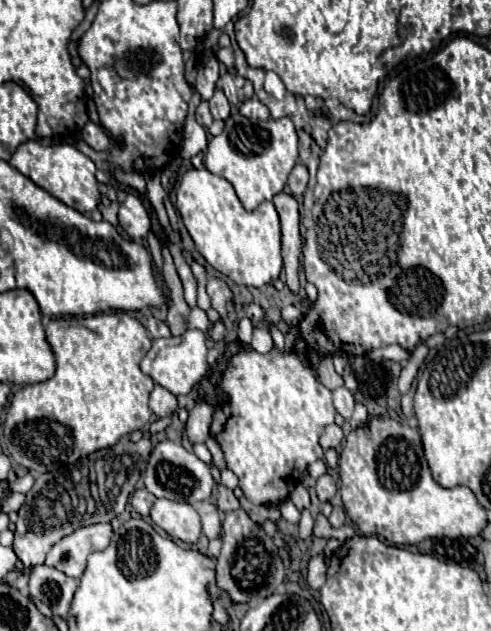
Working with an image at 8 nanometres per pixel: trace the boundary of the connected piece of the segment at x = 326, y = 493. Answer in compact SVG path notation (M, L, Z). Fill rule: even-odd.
M324 474L322 478L318 478L318 484L316 484L316 494L322 502L328 502L330 498L336 496L336 482L330 474Z

